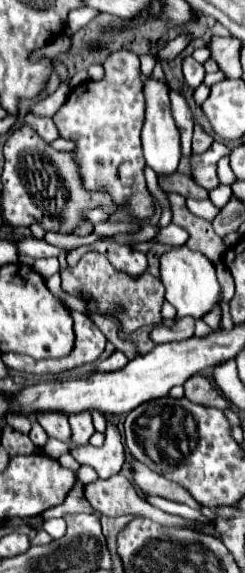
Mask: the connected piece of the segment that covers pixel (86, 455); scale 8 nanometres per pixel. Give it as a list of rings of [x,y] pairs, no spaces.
[[[108,424],[104,446],[100,446],[100,448],[94,448],[94,446],[74,448],[70,454],[76,458],[76,462],[92,466],[100,478],[110,478],[124,464],[124,446],[122,446],[120,430],[114,424]]]

